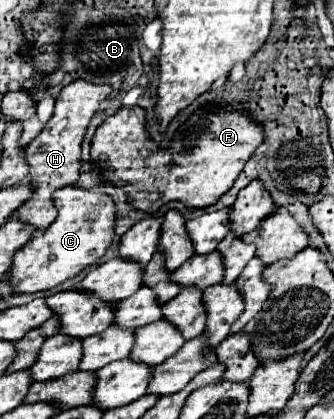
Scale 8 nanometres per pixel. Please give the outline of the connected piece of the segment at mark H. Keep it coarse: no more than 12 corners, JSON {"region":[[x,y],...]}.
{"region":[[76,78],[26,148],[36,190],[16,210],[48,228],[52,194],[78,182],[82,140],[112,86]]}

